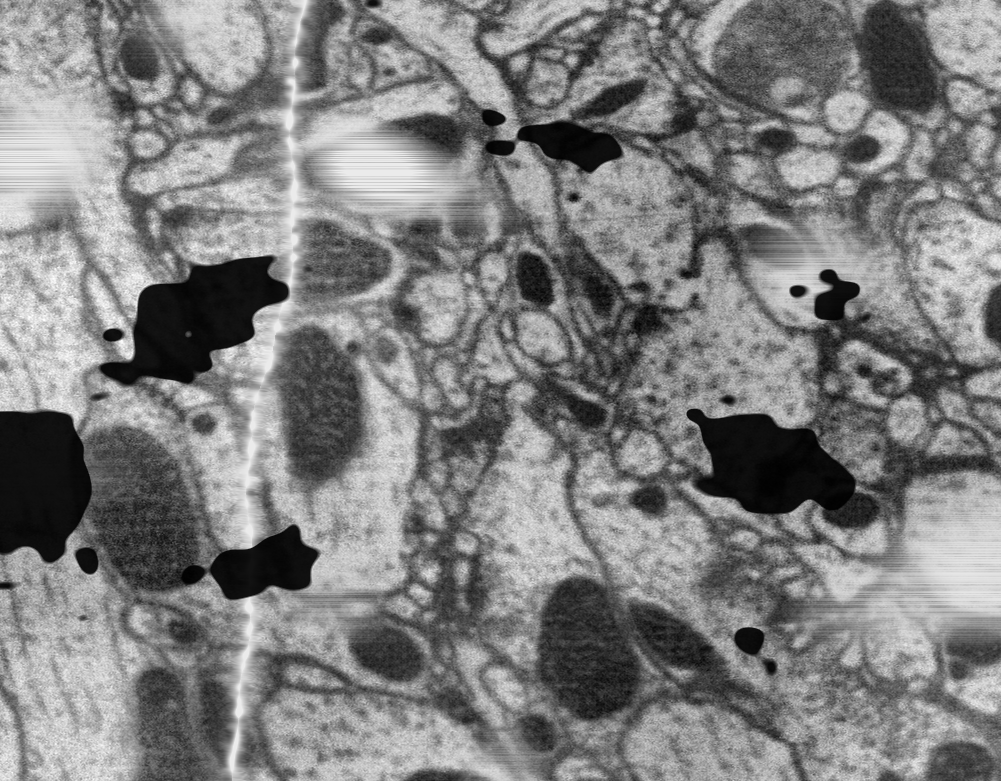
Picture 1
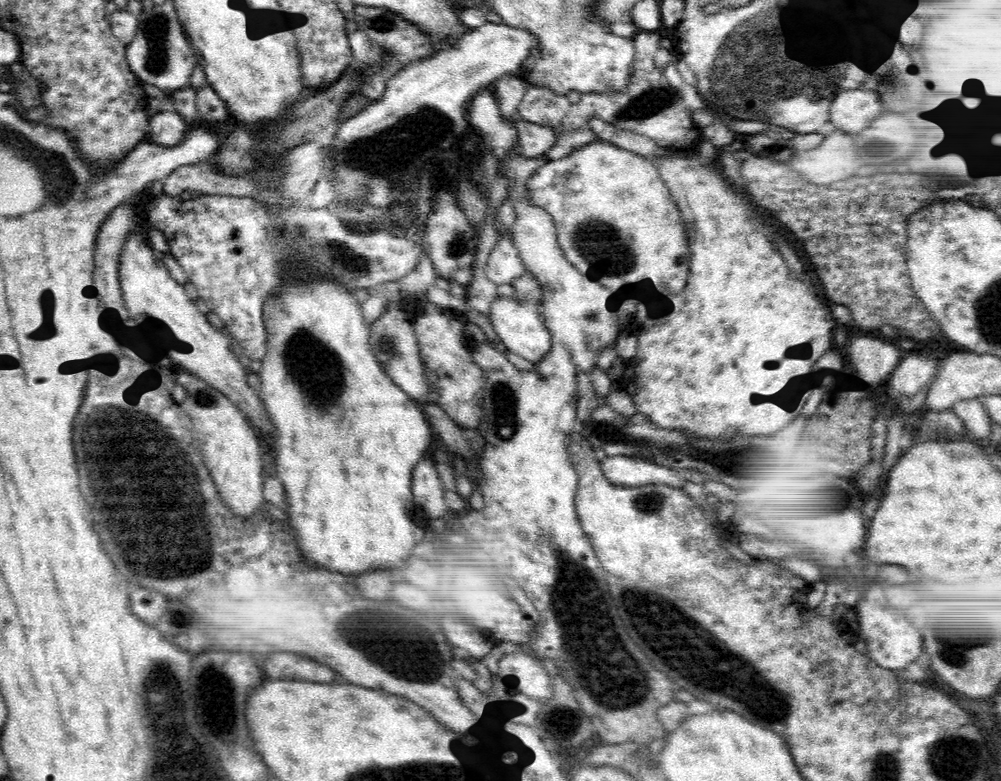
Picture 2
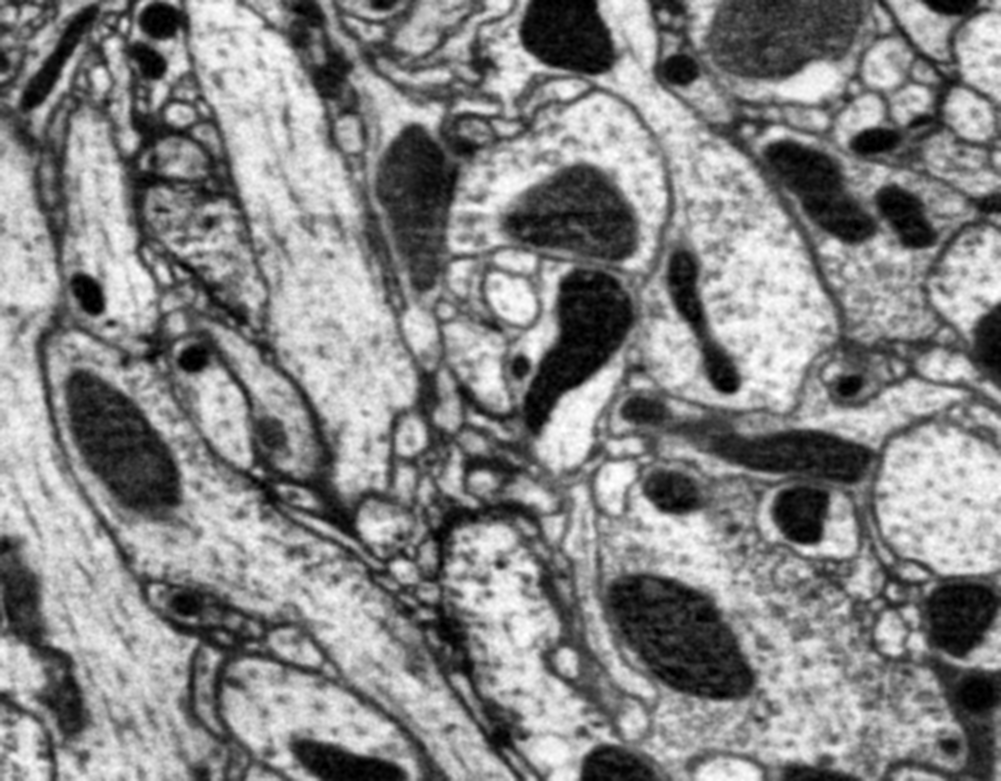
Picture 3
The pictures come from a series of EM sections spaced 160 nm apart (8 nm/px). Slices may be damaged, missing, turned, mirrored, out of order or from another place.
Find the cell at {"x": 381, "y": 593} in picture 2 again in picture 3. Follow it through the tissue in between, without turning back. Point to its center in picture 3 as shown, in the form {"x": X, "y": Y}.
{"x": 384, "y": 528}

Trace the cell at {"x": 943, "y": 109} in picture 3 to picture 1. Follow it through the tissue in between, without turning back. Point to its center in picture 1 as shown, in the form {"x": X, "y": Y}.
{"x": 966, "y": 99}

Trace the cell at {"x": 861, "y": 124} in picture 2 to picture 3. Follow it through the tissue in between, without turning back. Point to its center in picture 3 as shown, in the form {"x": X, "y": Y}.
{"x": 887, "y": 65}

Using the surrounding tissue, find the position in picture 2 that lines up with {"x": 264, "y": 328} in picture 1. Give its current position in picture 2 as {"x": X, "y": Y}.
{"x": 256, "y": 325}

